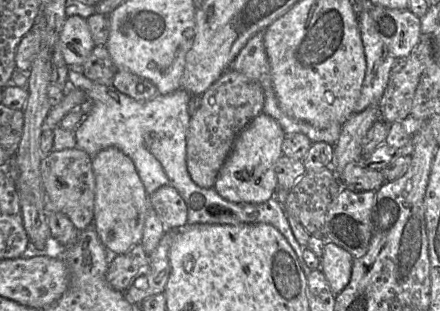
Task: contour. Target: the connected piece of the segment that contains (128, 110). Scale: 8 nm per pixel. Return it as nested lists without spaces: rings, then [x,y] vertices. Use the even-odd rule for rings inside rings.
[[[68,66],[68,77],[70,82],[83,90],[93,102],[91,111],[75,129],[76,147],[92,157],[108,147],[120,149],[133,161],[147,195],[170,184],[186,203],[187,225],[265,223],[274,226],[294,249],[305,275],[311,273],[303,258],[304,247],[296,240],[283,206],[276,196],[259,204],[233,203],[222,198],[214,188],[201,188],[191,179],[186,162],[187,132],[191,117],[188,112],[192,97],[190,92],[180,88],[165,95],[157,93],[146,101],[137,101],[118,91],[113,85],[103,85],[90,80],[83,74],[82,66]],[[149,133],[157,134],[157,138],[146,146],[146,134]]]

